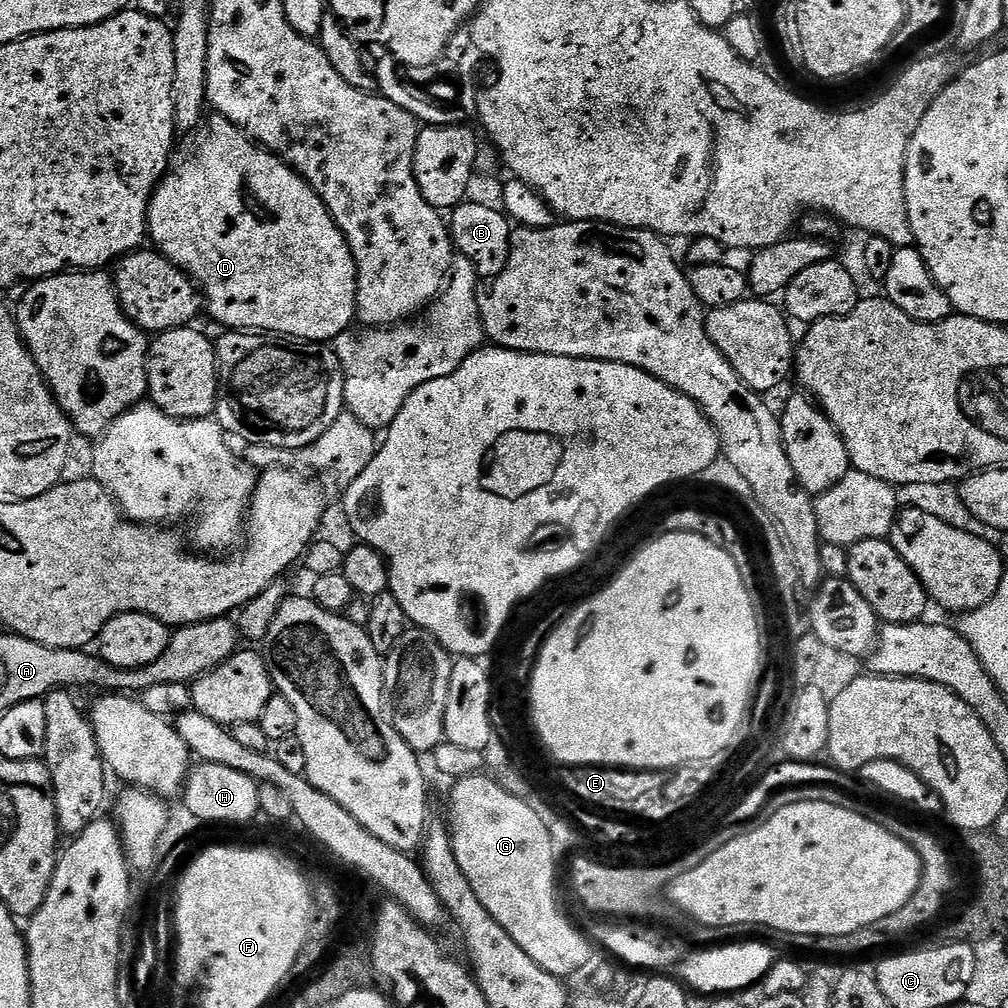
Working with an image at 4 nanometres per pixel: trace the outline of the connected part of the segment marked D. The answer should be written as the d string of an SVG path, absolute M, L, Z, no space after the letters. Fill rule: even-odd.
M213 115L211 119L212 125L209 126L204 141L197 146L196 153L189 160L182 161L177 168L175 165L165 175L148 204L148 236L156 243L153 244L155 251L192 277L206 301L206 312L218 323L225 324L225 329L279 334L296 342L335 341L337 336L349 331L356 320L356 263L352 257L352 247L344 239L340 227L334 222L319 194L289 164L285 164L267 148L261 148L251 136L246 135L237 124L230 122L225 116Z

